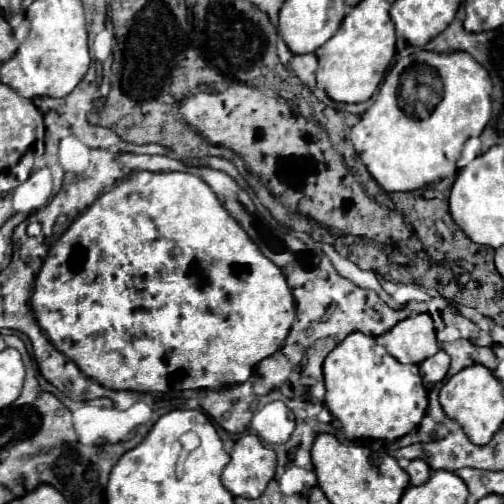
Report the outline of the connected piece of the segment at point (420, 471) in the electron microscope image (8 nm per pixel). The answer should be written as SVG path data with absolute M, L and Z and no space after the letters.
M420 459L410 461L406 467L406 473L410 475L410 485L422 485L430 477L428 465L424 465L424 461L420 461Z

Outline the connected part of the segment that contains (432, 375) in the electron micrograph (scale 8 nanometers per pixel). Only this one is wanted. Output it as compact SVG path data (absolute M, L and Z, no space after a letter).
M438 351L434 357L428 357L426 361L420 363L420 375L424 385L434 385L442 381L448 373L450 367L450 357L446 351Z

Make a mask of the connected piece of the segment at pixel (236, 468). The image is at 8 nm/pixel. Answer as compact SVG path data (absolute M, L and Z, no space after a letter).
M242 435L234 443L230 463L222 471L222 483L232 495L256 499L274 477L276 453L256 435Z

